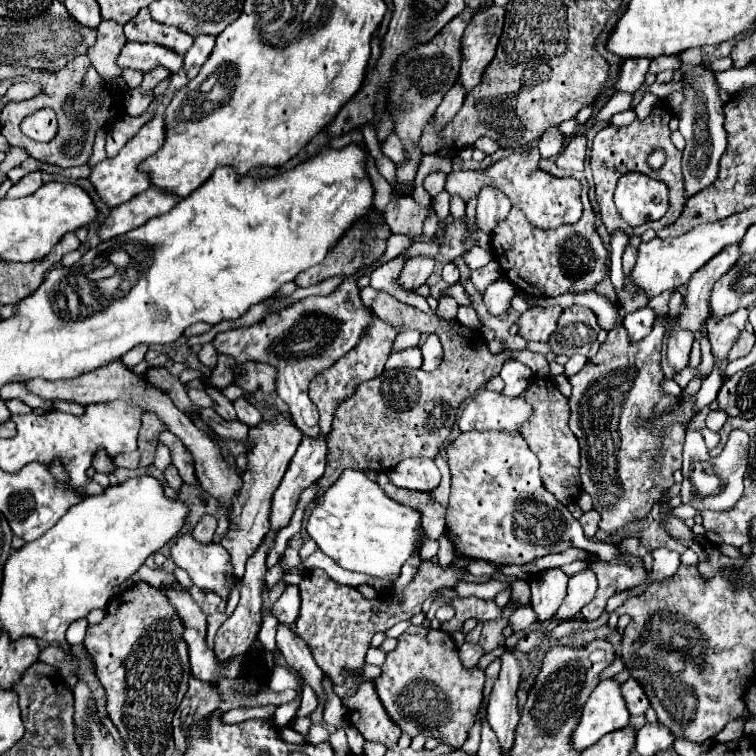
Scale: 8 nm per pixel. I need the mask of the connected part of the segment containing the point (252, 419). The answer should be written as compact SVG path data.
M238 399L233 403L236 414L238 414L238 420L244 422L246 426L258 426L260 420L262 420L262 414L260 410L256 410L254 405L250 404L245 399Z

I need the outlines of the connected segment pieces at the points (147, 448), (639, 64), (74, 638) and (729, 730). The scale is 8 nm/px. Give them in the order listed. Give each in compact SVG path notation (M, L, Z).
M150 412L142 414L142 428L140 428L140 436L138 436L140 470L144 470L146 466L152 464L154 450L156 450L156 444L158 444L158 436L160 436L162 430L166 430L166 426L160 424L160 420L154 414L150 414Z
M626 58L622 62L622 72L620 72L620 78L614 84L614 88L620 92L630 92L630 94L636 92L640 88L640 84L644 82L650 62L652 60L648 60L648 58Z
M81 618L74 621L66 631L66 641L70 645L83 644L87 627L89 623L86 618Z
M736 720L736 722L730 722L730 724L724 728L724 732L720 732L720 734L715 737L715 740L722 743L730 742L739 739L740 736L743 736L743 733L744 722L742 722L742 720L740 720L740 722Z

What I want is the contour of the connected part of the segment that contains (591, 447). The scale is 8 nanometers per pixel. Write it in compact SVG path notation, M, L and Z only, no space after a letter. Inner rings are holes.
M656 318L652 332L636 344L628 340L624 328L610 330L598 354L578 374L568 378L572 384L570 428L580 442L582 488L592 496L594 510L602 514L600 530L604 534L646 518L662 492L674 484L674 470L682 468L685 428L679 424L670 426L666 438L660 438L653 431L654 426L652 432L644 428L644 420L652 414L674 410L678 402L677 397L666 396L660 390L660 380L664 378L660 368L664 324L664 320ZM656 452L664 456L660 470L652 468L652 454Z

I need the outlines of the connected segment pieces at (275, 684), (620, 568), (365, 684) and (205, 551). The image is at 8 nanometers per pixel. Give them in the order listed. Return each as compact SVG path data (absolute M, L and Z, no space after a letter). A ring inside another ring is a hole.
M274 660L274 666L271 670L271 678L268 686L275 691L298 689L298 680L295 676L288 672L284 667L280 666L276 660Z
M622 554L620 562L596 560L590 568L596 572L598 590L596 590L594 600L582 608L584 620L600 618L610 596L614 596L622 590L634 588L638 584L644 584L648 580L648 572L644 570L642 560L626 556L626 554Z
M362 680L356 694L344 698L344 706L350 710L350 716L354 716L350 718L350 722L362 732L366 740L382 742L388 748L396 748L402 732L400 728L396 728L396 724L392 724L392 718L388 716L384 704L380 704L372 680Z
M180 534L172 546L170 560L186 570L200 590L214 592L224 600L228 600L230 592L238 586L230 556L220 544L204 546L190 534Z

